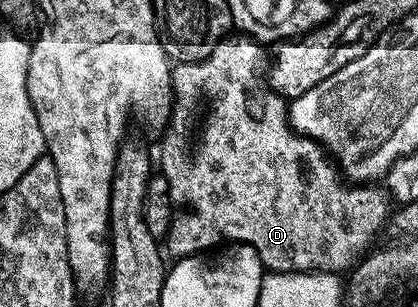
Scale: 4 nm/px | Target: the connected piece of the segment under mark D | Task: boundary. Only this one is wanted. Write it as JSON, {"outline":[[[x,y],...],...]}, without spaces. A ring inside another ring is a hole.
{"outline":[[[229,35],[218,42],[214,51],[210,51],[210,55],[206,59],[185,61],[173,68],[173,102],[177,106],[185,105],[186,108],[192,110],[188,113],[188,121],[186,118],[176,115],[167,122],[166,128],[163,130],[165,133],[164,142],[160,145],[160,157],[158,153],[158,169],[159,172],[160,169],[164,172],[162,181],[166,186],[166,196],[174,206],[166,234],[168,249],[173,253],[173,258],[179,259],[181,257],[194,257],[205,251],[215,250],[225,243],[235,243],[254,247],[254,251],[258,251],[265,270],[273,273],[314,273],[319,271],[321,273],[343,274],[345,271],[351,270],[373,248],[372,240],[383,229],[386,229],[390,221],[389,198],[383,188],[380,188],[381,190],[375,189],[377,186],[372,183],[345,184],[337,166],[330,160],[324,146],[310,137],[305,137],[303,133],[297,133],[289,126],[288,105],[285,98],[277,97],[274,90],[268,86],[265,74],[262,72],[266,65],[264,49],[265,46],[261,42],[253,41],[251,37]]]}

